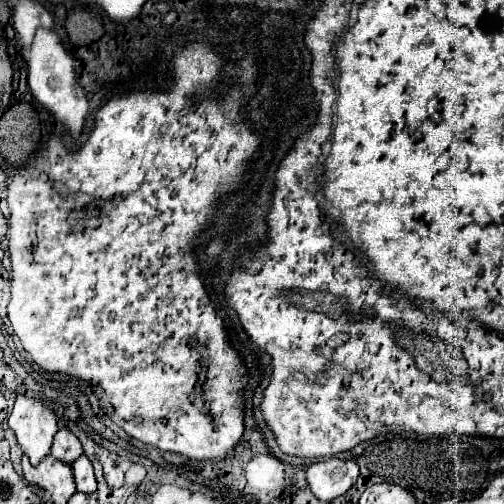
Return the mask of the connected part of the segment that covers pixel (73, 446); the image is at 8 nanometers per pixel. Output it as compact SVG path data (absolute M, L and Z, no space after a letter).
M60 428L54 436L54 444L52 444L50 454L56 456L58 460L64 460L66 464L72 464L76 460L76 456L82 456L82 444L74 436L72 430Z

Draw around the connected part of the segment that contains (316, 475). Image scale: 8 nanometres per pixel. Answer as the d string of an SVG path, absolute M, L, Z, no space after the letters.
M328 458L312 464L306 470L308 486L320 500L334 500L342 496L358 478L358 466L352 460Z

